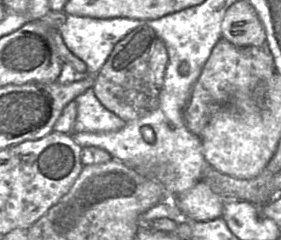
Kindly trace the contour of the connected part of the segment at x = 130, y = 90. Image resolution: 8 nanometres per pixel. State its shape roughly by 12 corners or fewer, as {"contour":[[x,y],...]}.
{"contour":[[146,24],[116,43],[92,88],[125,122],[159,105]]}

